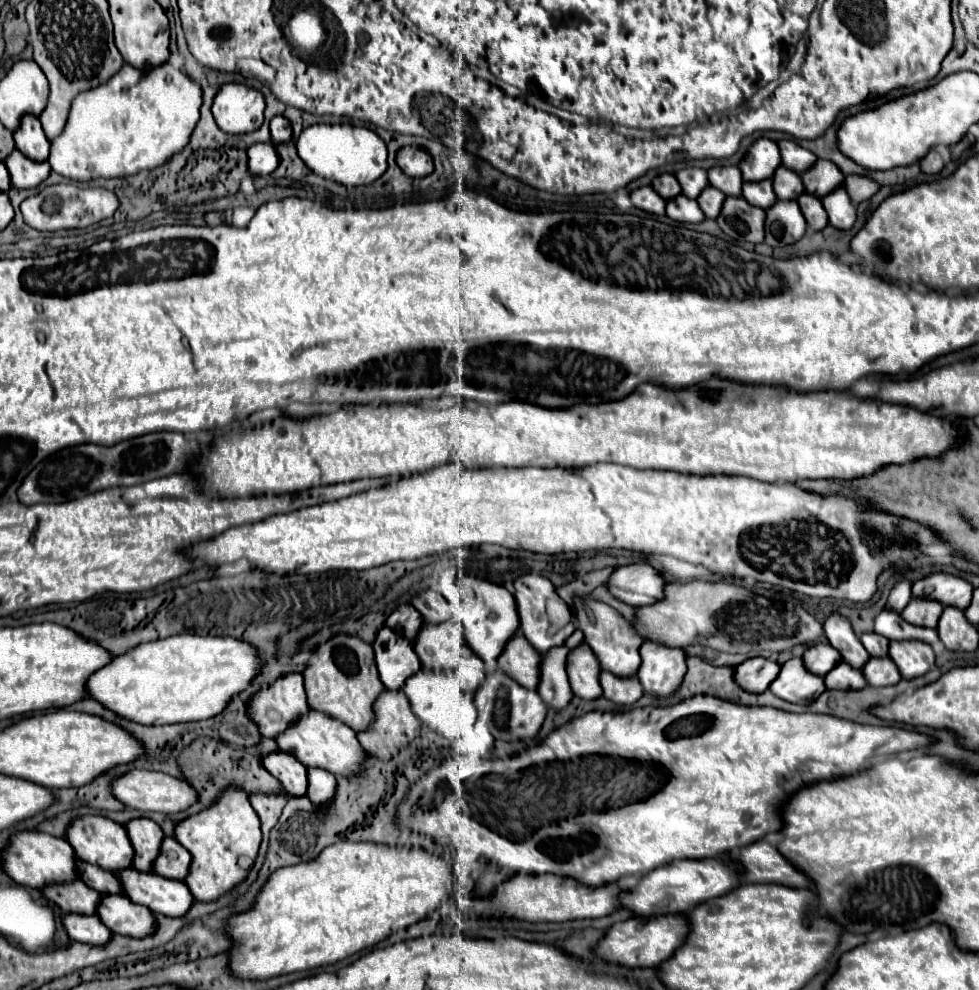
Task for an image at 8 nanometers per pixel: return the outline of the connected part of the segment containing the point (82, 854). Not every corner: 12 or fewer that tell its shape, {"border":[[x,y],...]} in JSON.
{"border":[[108,817],[72,819],[76,857],[118,873],[132,867],[124,825]]}

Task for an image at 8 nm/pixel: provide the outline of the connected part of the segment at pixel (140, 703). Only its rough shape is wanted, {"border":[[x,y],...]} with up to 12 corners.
{"border":[[234,637],[112,657],[86,695],[140,725],[218,715],[258,675]]}

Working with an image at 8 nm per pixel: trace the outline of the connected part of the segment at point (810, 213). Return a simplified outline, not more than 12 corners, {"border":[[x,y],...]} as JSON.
{"border":[[810,193],[798,197],[808,227],[822,231],[828,225],[826,211]]}

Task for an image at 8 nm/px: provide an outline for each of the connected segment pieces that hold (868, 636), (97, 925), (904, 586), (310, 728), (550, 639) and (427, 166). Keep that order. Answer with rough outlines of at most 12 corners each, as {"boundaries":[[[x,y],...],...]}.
{"boundaries":[[[878,633],[860,641],[872,657],[886,657],[890,641]],[[64,913],[70,939],[104,945],[112,933],[96,915]],[[908,579],[894,583],[888,607],[902,611],[912,599]],[[316,709],[276,737],[302,765],[356,775],[364,751],[346,723]],[[536,573],[514,579],[520,631],[538,653],[564,645],[574,623],[552,631],[554,585]],[[416,145],[402,147],[396,163],[408,177],[434,171],[430,153]]]}

